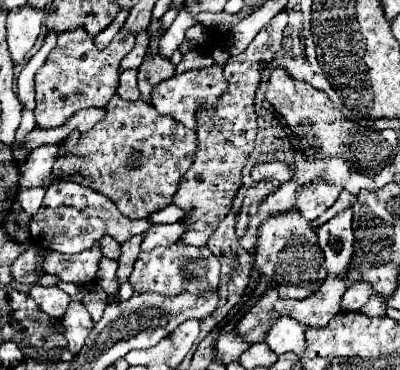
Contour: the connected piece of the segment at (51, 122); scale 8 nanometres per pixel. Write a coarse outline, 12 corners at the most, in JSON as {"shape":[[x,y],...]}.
{"shape":[[85,29],[59,33],[35,73],[35,119],[61,127],[117,91],[135,35],[97,49]]}

